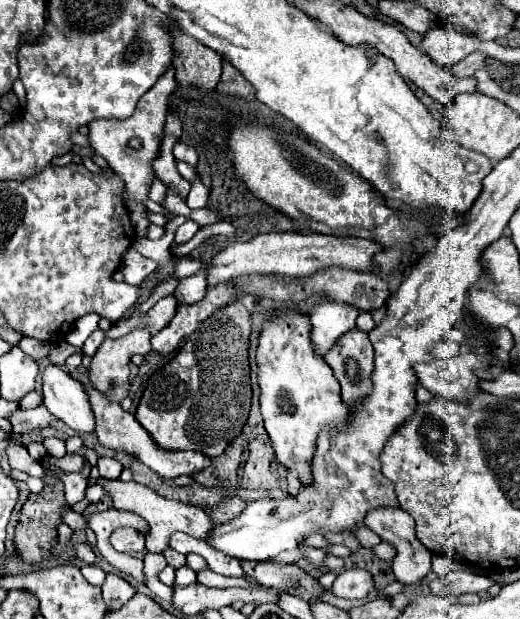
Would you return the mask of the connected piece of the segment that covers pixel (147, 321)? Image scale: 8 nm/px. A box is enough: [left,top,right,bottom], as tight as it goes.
[112,298,176,338]

